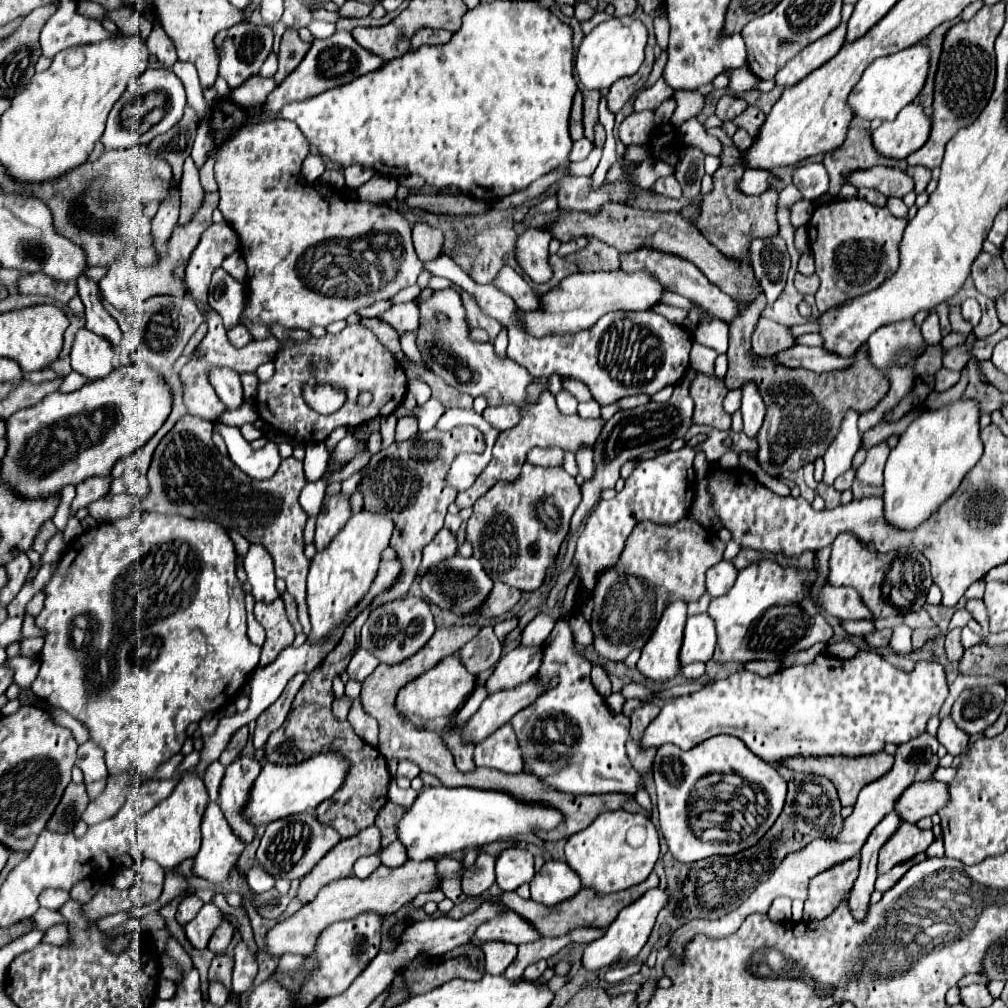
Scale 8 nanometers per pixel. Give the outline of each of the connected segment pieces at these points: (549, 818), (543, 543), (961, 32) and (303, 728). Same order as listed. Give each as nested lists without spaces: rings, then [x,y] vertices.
[[[426,788],[404,812],[396,826],[398,840],[406,848],[408,860],[424,862],[470,846],[486,846],[496,840],[516,838],[534,830],[552,830],[560,824],[560,812],[546,806],[526,806],[524,802],[496,790],[474,788]]]
[[[524,464],[522,474],[516,482],[498,482],[484,494],[468,520],[466,538],[472,542],[474,556],[482,562],[484,570],[488,570],[488,576],[494,578],[494,582],[504,582],[512,588],[534,592],[544,584],[546,572],[550,564],[554,562],[562,542],[570,534],[570,518],[580,504],[580,488],[572,476],[566,474],[564,468],[542,468]]]
[[[1004,2],[994,6],[984,6],[972,20],[958,22],[950,28],[944,38],[944,50],[940,56],[940,68],[934,86],[934,114],[932,114],[932,134],[924,148],[908,156],[908,164],[936,168],[942,164],[946,142],[964,126],[972,124],[990,100],[994,88],[994,40],[1004,24]]]
[[[372,608],[364,610],[364,614],[360,614],[360,618],[356,618],[356,622],[352,622],[352,626],[348,626],[344,638],[338,642],[338,646],[332,650],[332,654],[328,654],[328,658],[324,658],[324,662],[312,674],[308,674],[308,680],[302,684],[300,692],[296,694],[296,698],[292,702],[292,710],[290,710],[284,726],[280,726],[276,732],[272,732],[272,738],[268,738],[268,742],[266,742],[266,754],[268,754],[266,762],[272,762],[272,764],[296,764],[296,762],[310,758],[312,754],[328,752],[328,750],[340,750],[352,762],[352,770],[348,772],[348,778],[346,778],[342,790],[338,790],[330,800],[326,800],[322,806],[316,808],[320,822],[336,828],[342,838],[352,838],[360,830],[372,826],[378,810],[388,800],[386,794],[388,794],[390,774],[388,774],[386,758],[374,746],[370,746],[362,738],[358,738],[358,734],[354,732],[350,722],[338,722],[332,716],[332,700],[334,700],[332,678],[336,674],[342,674],[348,668],[348,662],[350,662],[354,650],[358,648],[360,628],[366,622],[370,610]]]

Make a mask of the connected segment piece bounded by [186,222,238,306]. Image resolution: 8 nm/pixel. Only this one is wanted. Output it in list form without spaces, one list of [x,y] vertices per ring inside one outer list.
[[[226,222],[212,224],[202,234],[196,250],[192,252],[186,264],[186,282],[192,292],[192,298],[208,306],[206,296],[208,296],[210,276],[216,268],[220,268],[224,258],[236,250],[238,250],[236,232]]]

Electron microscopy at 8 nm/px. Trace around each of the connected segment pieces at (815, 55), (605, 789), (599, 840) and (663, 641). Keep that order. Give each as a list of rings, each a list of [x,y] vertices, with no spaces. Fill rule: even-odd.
[[[842,22],[832,34],[816,40],[814,44],[806,46],[798,56],[786,62],[786,66],[776,74],[776,84],[778,86],[794,86],[800,82],[804,76],[820,68],[824,62],[828,62],[832,56],[838,54],[846,38],[846,22]]]
[[[558,620],[552,634],[542,646],[542,668],[538,672],[540,678],[550,678],[552,674],[560,674],[560,684],[546,694],[542,694],[532,706],[526,710],[520,710],[510,724],[516,730],[518,744],[522,748],[524,764],[530,766],[532,774],[536,774],[542,782],[548,782],[548,786],[560,790],[560,792],[572,792],[572,794],[628,794],[636,796],[638,786],[642,784],[642,776],[634,770],[632,762],[626,754],[626,740],[630,738],[630,722],[624,714],[612,714],[606,708],[604,698],[594,690],[590,684],[590,668],[592,664],[576,650],[574,646],[574,632],[568,622]]]
[[[614,810],[614,812],[602,812],[588,828],[574,834],[566,842],[566,862],[576,870],[576,874],[582,878],[584,888],[594,888],[598,894],[610,894],[620,892],[630,886],[636,886],[648,878],[652,872],[656,860],[658,860],[658,832],[648,816],[644,814],[632,814],[626,810]],[[642,824],[646,826],[646,842],[638,848],[630,846],[626,842],[626,832]]]
[[[674,600],[666,606],[652,638],[642,650],[642,658],[638,660],[638,670],[646,678],[666,682],[680,672],[678,652],[682,646],[686,608],[688,604],[684,600]]]

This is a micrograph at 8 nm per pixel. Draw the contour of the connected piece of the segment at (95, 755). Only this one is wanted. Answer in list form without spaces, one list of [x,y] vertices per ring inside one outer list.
[[[86,742],[78,748],[76,766],[82,770],[86,784],[100,780],[100,778],[104,780],[108,776],[106,764],[104,764],[104,750],[100,746],[96,746],[94,742]]]

